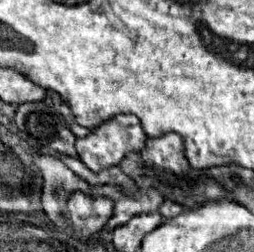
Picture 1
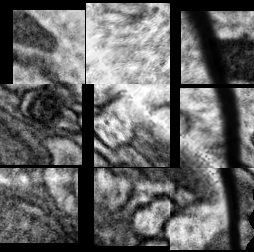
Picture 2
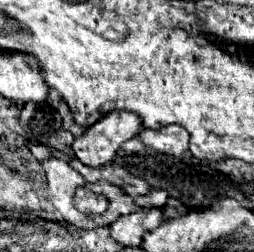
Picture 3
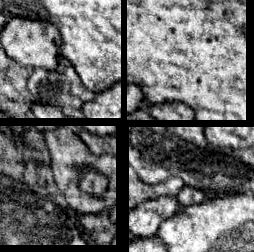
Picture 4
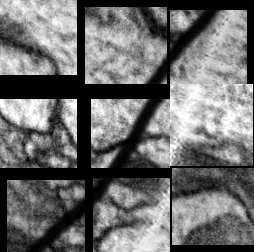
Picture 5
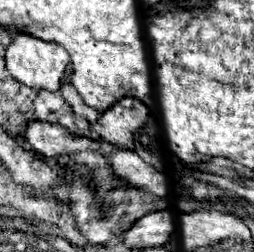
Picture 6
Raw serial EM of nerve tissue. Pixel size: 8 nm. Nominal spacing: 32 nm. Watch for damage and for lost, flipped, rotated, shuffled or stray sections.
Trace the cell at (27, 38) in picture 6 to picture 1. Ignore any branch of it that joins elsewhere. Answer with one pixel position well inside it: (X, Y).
(12, 86)

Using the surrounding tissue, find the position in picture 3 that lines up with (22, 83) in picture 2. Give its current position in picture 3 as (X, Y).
(6, 79)

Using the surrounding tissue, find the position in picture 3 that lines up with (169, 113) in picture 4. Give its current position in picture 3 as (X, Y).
(165, 136)

